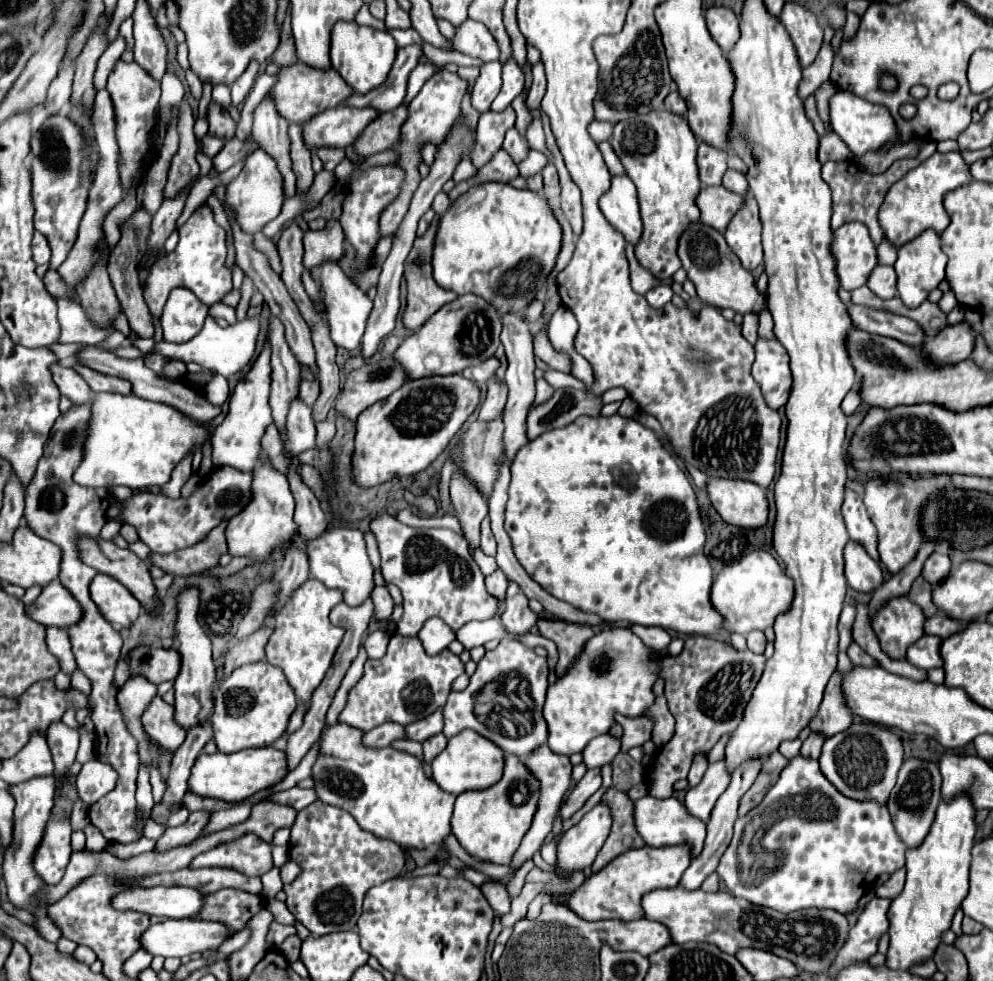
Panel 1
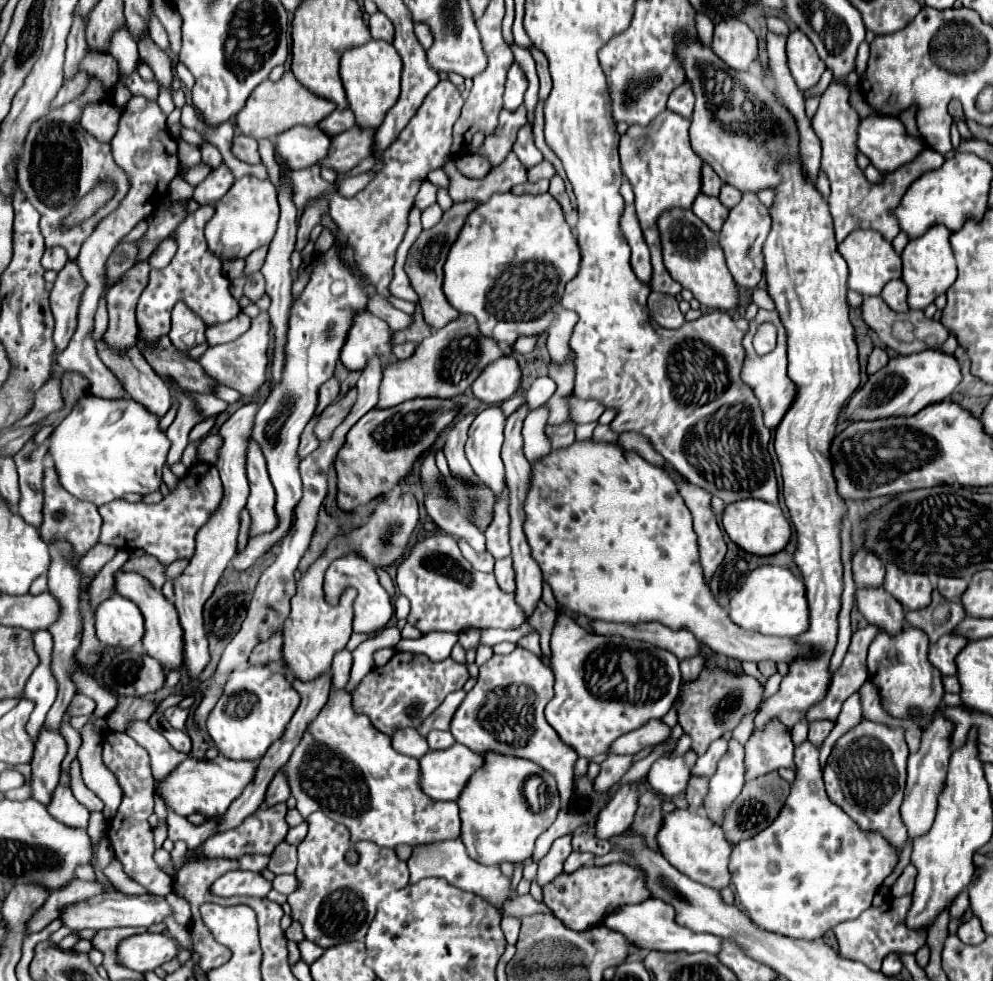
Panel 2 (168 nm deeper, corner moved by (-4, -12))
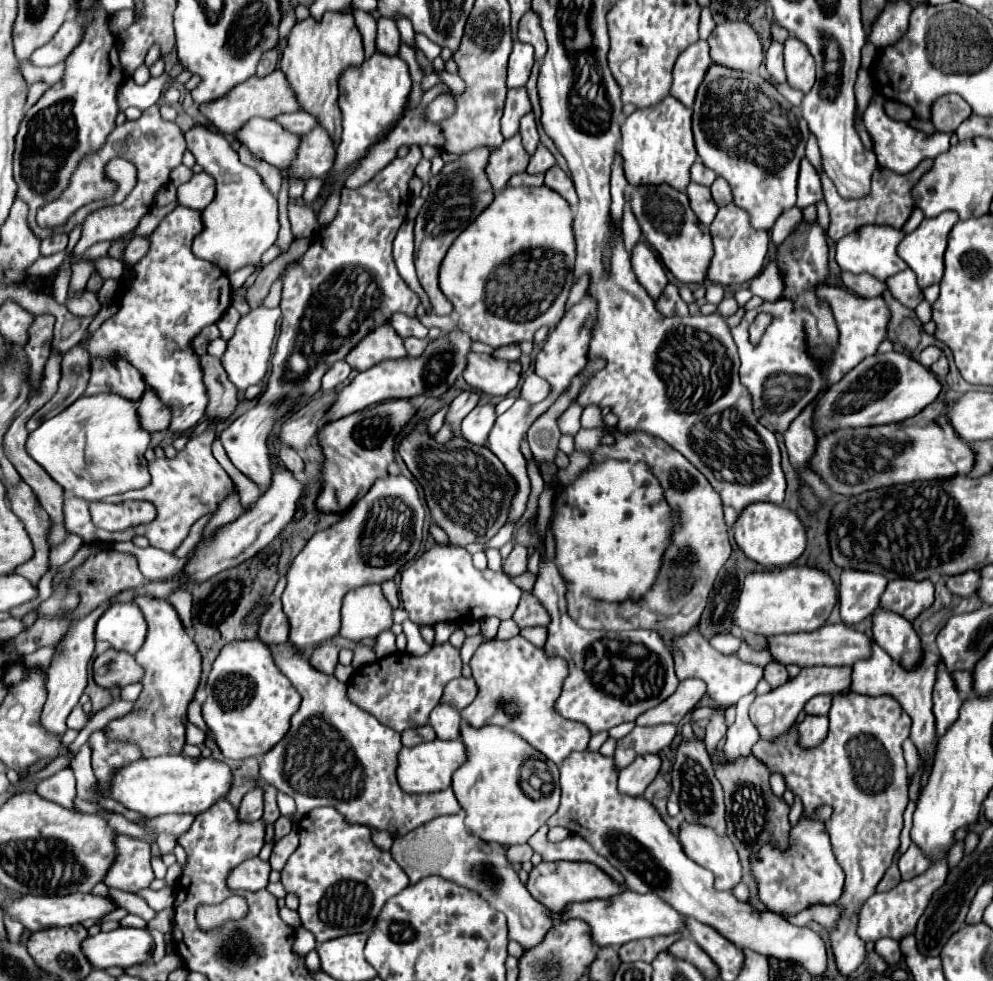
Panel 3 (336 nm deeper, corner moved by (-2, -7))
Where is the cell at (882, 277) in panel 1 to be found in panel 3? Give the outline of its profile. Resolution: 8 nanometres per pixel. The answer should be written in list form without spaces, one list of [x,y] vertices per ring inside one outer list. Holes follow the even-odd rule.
[[[911,269],[893,275],[891,279],[887,279],[887,285],[889,291],[895,295],[895,299],[899,299],[909,309],[915,309],[923,301],[923,293],[917,285],[917,277]]]

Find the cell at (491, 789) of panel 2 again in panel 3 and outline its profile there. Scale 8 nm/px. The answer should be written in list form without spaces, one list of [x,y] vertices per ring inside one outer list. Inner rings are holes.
[[[463,723],[459,733],[459,739],[467,749],[467,761],[453,773],[451,789],[455,791],[455,797],[465,811],[465,823],[469,831],[483,841],[495,841],[501,845],[527,843],[527,839],[539,827],[543,827],[559,807],[559,767],[547,760],[548,771],[553,776],[551,795],[537,801],[527,799],[527,795],[523,795],[519,787],[519,767],[523,765],[523,759],[543,759],[539,751],[535,751],[515,731],[499,725],[471,727],[469,723]]]

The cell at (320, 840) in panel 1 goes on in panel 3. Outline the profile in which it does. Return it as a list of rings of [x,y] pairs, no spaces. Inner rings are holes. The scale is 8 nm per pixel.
[[[317,807],[309,811],[297,823],[297,831],[299,847],[281,871],[281,881],[285,885],[285,891],[293,891],[299,897],[297,911],[301,915],[303,927],[307,927],[319,943],[349,933],[369,933],[387,899],[401,893],[409,885],[405,871],[391,859],[389,851],[375,847],[375,843],[371,841],[371,831],[367,827],[349,823],[339,811],[335,811],[335,807]]]

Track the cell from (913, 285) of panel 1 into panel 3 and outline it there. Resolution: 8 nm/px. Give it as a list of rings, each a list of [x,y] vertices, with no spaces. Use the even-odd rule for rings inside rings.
[[[955,211],[923,219],[923,223],[899,243],[897,253],[915,271],[921,289],[941,281],[947,235],[957,221],[959,215]]]

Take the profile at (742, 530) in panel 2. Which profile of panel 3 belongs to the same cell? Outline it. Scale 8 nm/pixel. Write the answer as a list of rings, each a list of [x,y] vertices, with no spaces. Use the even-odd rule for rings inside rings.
[[[753,503],[751,507],[747,507],[747,511],[741,511],[733,527],[733,535],[741,551],[751,561],[763,567],[791,565],[795,559],[801,557],[801,553],[807,547],[807,533],[801,519],[793,511],[781,505],[771,505],[771,503]]]

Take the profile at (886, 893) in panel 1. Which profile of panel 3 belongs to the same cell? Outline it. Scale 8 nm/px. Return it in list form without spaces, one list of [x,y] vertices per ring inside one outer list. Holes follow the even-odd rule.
[[[911,843],[911,847],[899,859],[901,879],[911,879],[911,877],[927,871],[929,863],[931,863],[931,859],[921,851],[921,847],[917,847],[915,843]]]

